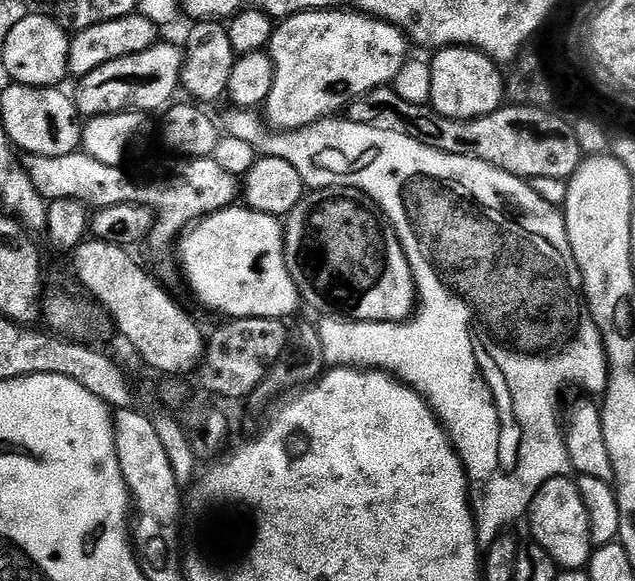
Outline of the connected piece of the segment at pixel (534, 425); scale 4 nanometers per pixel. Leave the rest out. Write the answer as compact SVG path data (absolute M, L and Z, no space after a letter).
M244 109L239 114L238 135L244 141L248 141L261 156L282 157L282 161L290 161L290 165L298 169L302 181L309 188L353 187L366 193L376 202L376 206L383 211L384 218L396 230L404 255L412 267L412 277L418 292L418 310L411 317L398 323L375 323L341 319L338 315L325 315L319 320L321 323L318 323L322 357L329 368L355 367L370 371L387 371L404 386L413 387L417 394L423 396L432 412L436 414L436 418L440 420L441 427L447 432L452 446L456 448L456 454L460 457L460 462L464 465L464 473L470 484L472 518L476 520L476 542L481 548L487 549L501 533L505 532L508 523L522 518L523 515L525 518L529 514L534 497L539 493L540 487L546 485L546 481L569 474L570 464L564 444L562 423L559 418L556 420L556 401L560 397L560 389L566 383L577 383L588 391L600 393L605 390L608 381L608 359L604 356L604 342L594 325L592 314L588 312L588 304L582 294L584 286L580 280L580 270L574 261L574 253L570 249L561 208L544 201L538 193L534 193L529 180L520 179L474 157L458 157L442 153L438 149L430 149L430 145L422 145L422 141L414 141L414 137L406 137L402 133L351 123L346 117L320 119L317 123L300 127L296 131L277 131L255 110Z

